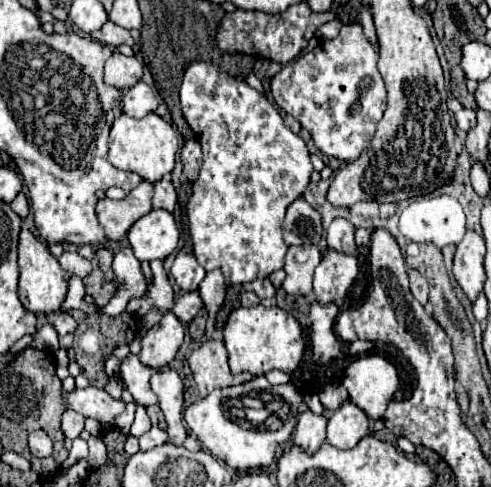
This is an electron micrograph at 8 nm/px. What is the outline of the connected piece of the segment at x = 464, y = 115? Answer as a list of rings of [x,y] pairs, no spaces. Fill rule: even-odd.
[[[461,108],[459,112],[455,112],[455,120],[461,130],[471,130],[475,126],[475,110]]]

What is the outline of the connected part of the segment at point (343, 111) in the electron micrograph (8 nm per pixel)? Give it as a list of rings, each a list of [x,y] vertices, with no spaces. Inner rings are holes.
[[[345,24],[337,38],[325,40],[311,52],[305,52],[297,60],[285,64],[271,82],[271,94],[279,108],[301,122],[301,126],[311,134],[315,146],[323,154],[343,162],[353,162],[359,158],[365,146],[369,146],[377,130],[377,122],[383,118],[385,112],[385,86],[377,70],[377,58],[379,54],[363,36],[361,24]]]

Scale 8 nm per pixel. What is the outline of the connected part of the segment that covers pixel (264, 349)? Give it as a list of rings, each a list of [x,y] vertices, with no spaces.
[[[261,304],[255,308],[237,308],[229,314],[227,324],[223,328],[225,348],[229,352],[229,368],[233,374],[251,372],[253,376],[263,376],[269,370],[281,370],[291,374],[305,350],[305,340],[299,322],[281,308],[263,308]]]

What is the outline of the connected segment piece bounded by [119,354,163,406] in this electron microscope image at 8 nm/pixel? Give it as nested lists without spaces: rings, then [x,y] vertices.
[[[129,354],[121,360],[119,364],[121,370],[121,380],[125,384],[125,390],[131,392],[131,396],[135,398],[135,402],[143,404],[143,406],[151,406],[157,404],[157,396],[153,394],[151,386],[149,386],[149,378],[153,372],[163,370],[163,368],[151,368],[145,366],[137,354]]]

